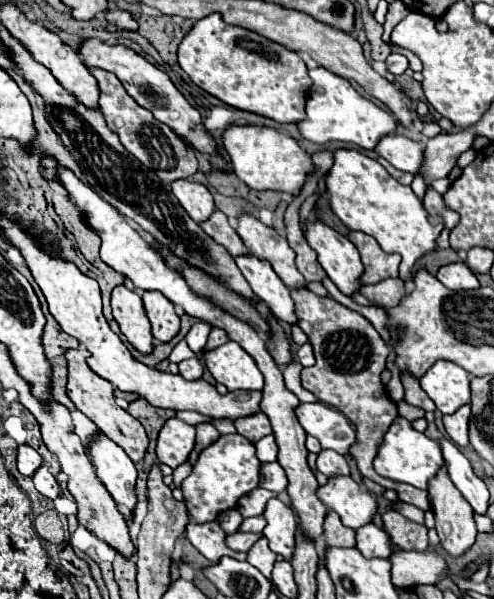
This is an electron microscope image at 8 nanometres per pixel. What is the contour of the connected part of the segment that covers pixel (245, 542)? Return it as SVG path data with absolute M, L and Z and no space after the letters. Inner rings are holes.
M236 531L236 533L232 533L232 535L226 537L226 545L228 545L232 551L248 551L248 549L254 545L256 539L260 539L260 535Z

